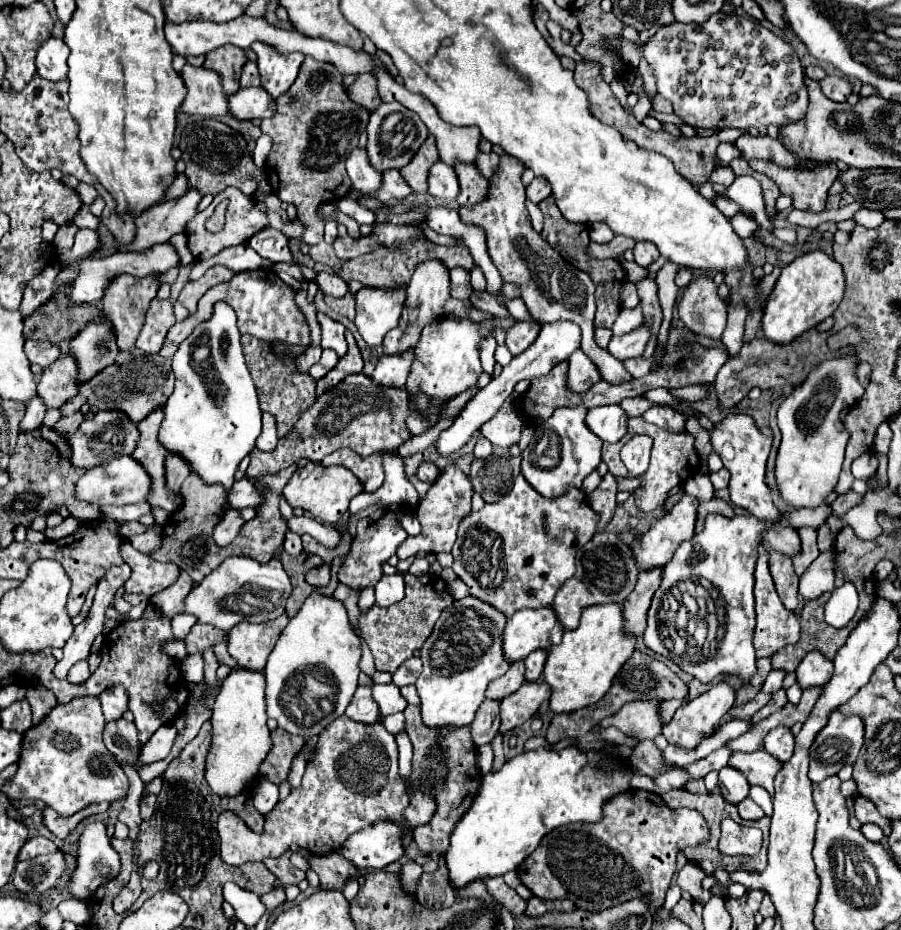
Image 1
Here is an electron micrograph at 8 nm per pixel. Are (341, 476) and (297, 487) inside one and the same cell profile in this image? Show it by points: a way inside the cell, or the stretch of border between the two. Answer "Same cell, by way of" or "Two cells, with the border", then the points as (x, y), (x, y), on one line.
Same cell, by way of (318, 486)

